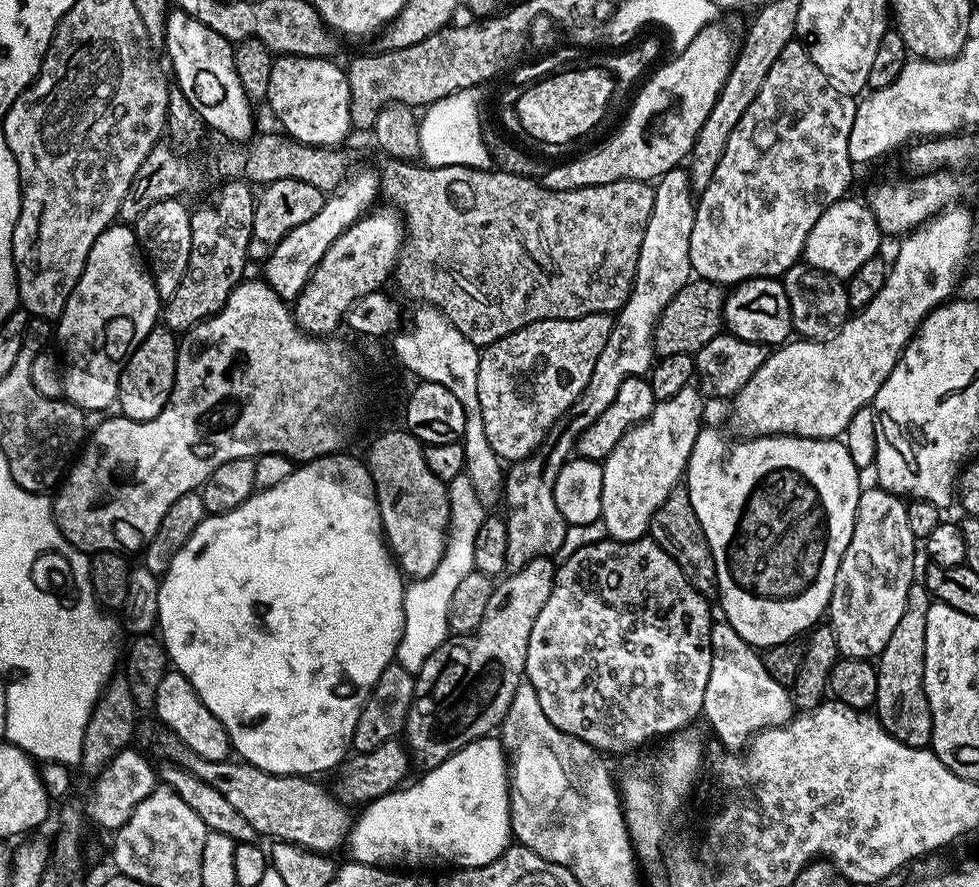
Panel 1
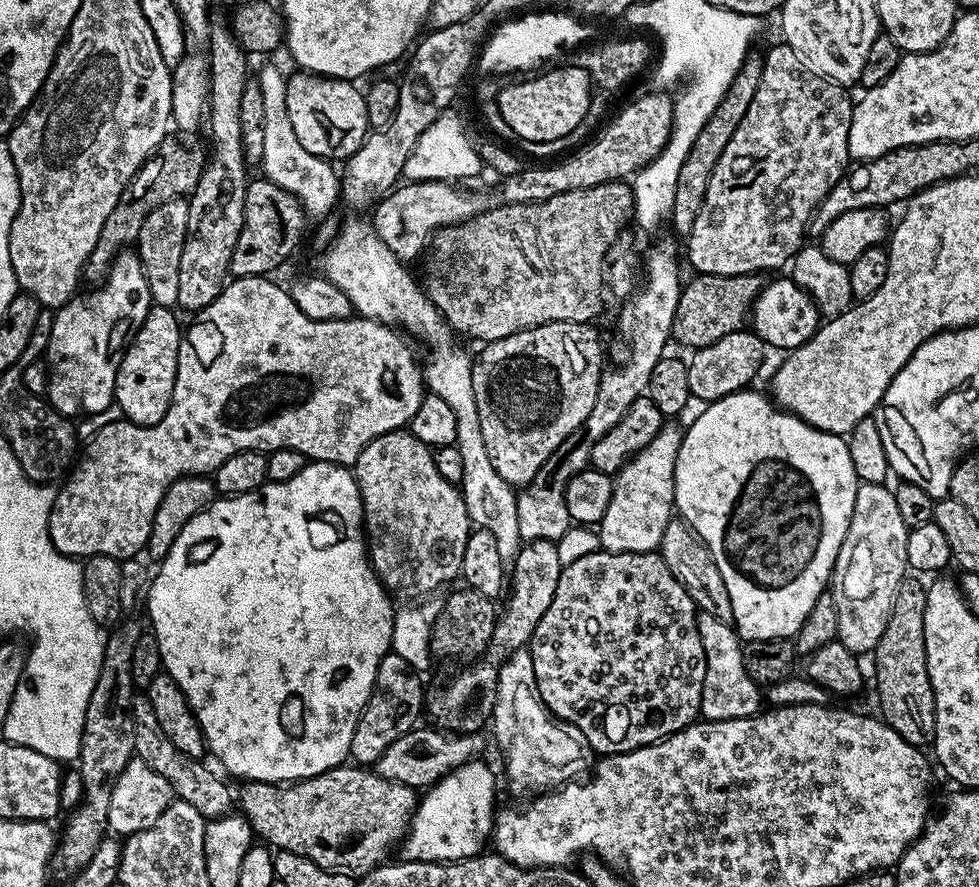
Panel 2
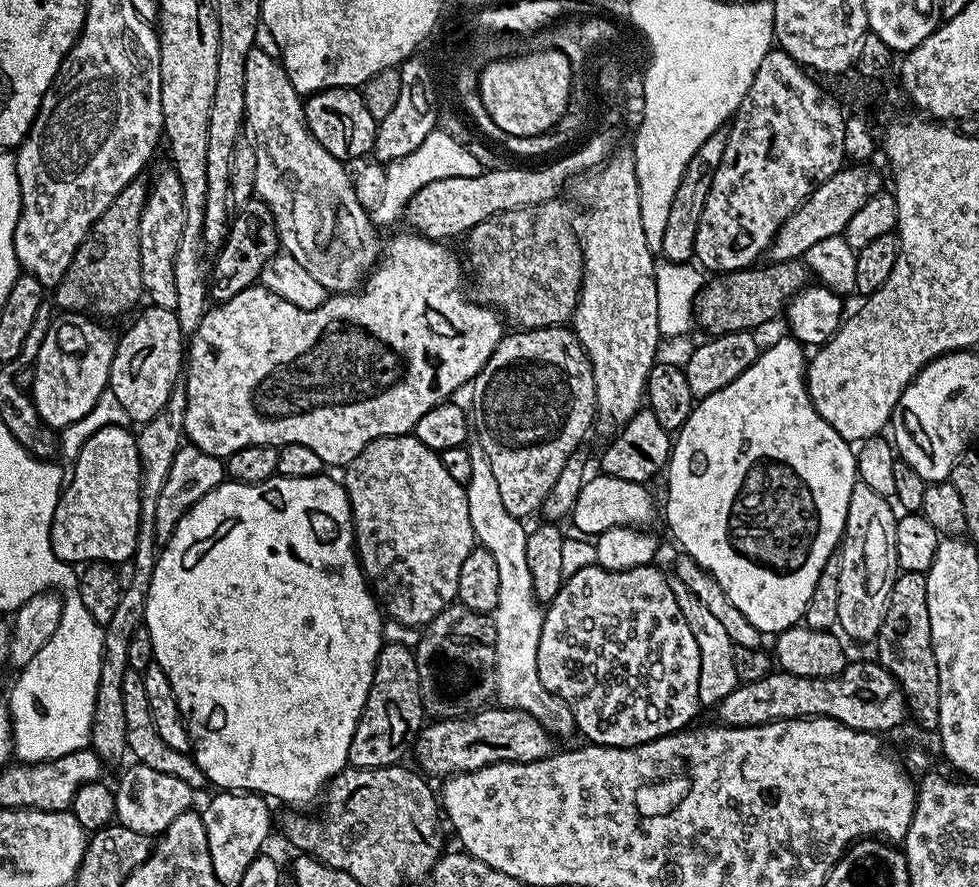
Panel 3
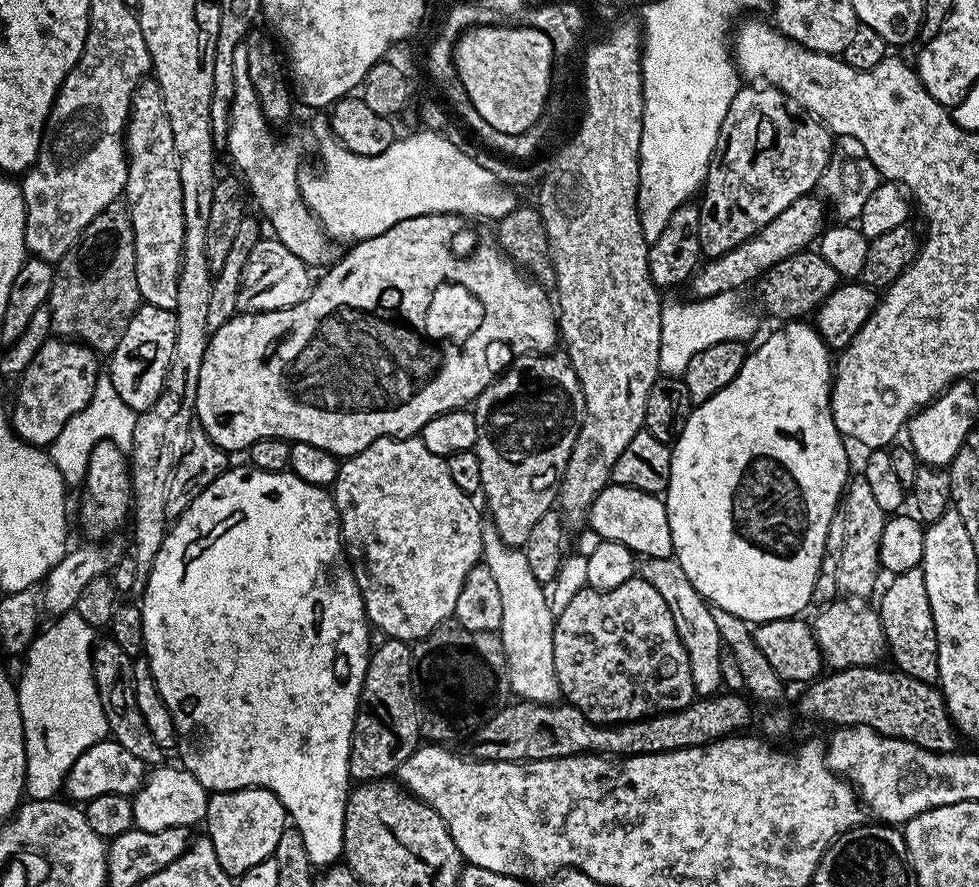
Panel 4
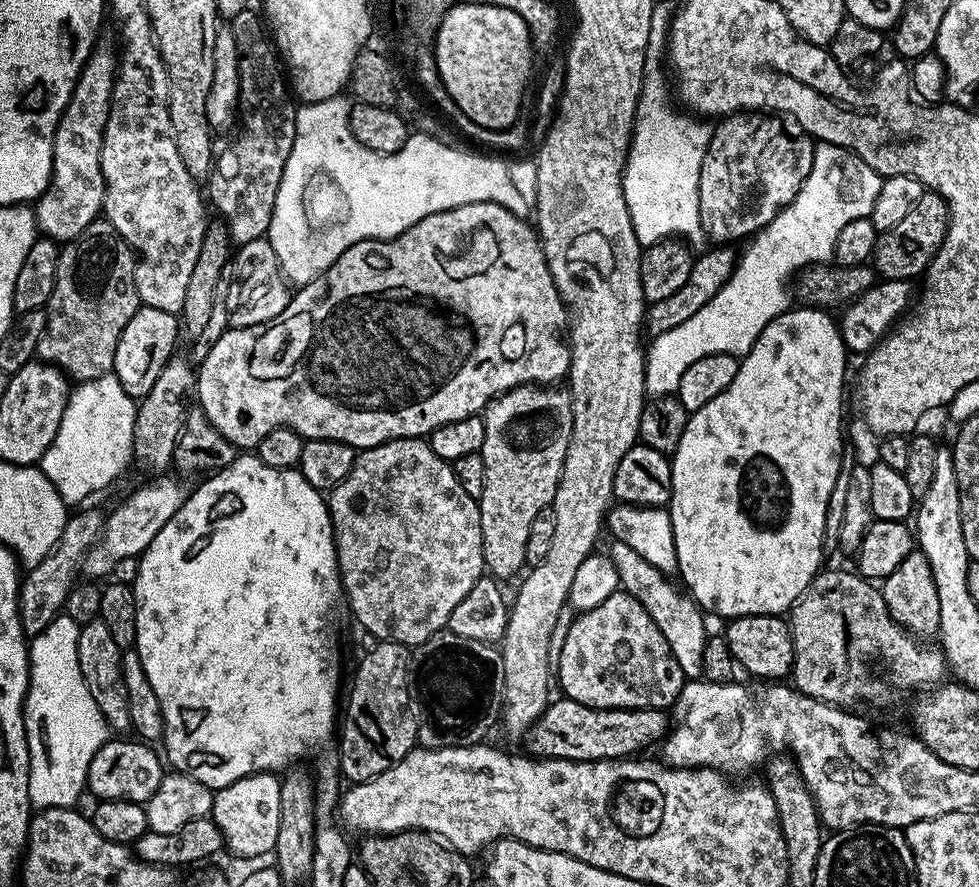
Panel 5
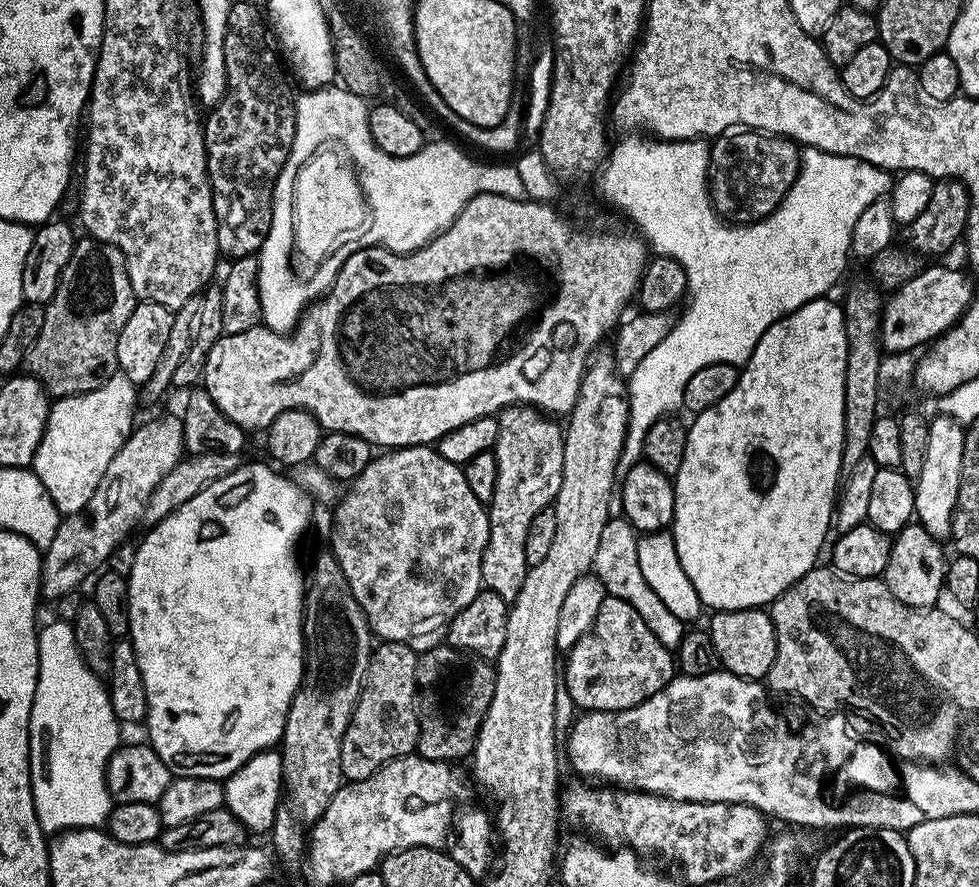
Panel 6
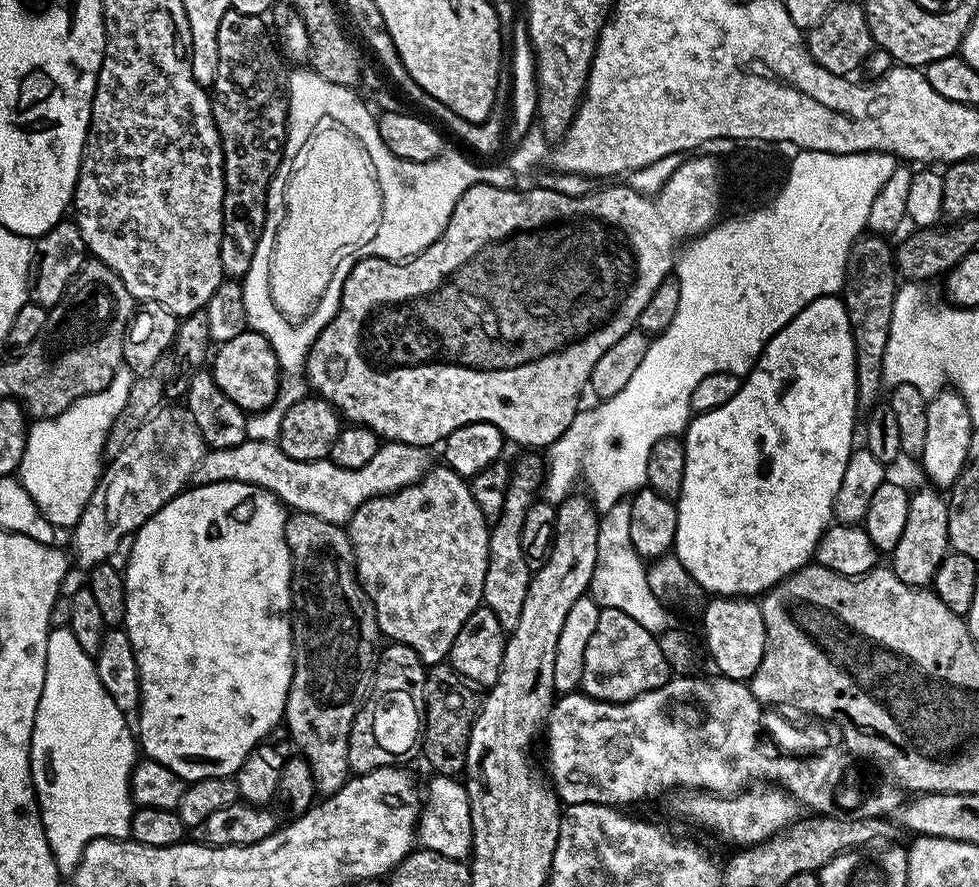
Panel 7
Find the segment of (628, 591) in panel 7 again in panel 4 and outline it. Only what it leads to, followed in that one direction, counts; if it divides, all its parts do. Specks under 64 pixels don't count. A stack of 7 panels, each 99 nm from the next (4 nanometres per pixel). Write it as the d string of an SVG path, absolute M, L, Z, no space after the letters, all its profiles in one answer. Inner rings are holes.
M672 557L644 558L638 564L639 579L650 582L662 598L666 598L666 606L670 606L670 614L674 618L674 626L678 636L682 638L684 649L690 662L690 674L694 682L696 696L703 698L717 695L722 688L722 669L719 662L719 652L722 647L718 628L711 618L711 607L708 601L703 600L694 590L690 578L686 578L686 570Z

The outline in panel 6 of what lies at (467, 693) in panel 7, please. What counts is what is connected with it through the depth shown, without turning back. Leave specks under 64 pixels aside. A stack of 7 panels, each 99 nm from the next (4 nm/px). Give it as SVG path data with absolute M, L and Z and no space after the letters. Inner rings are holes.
M437 646L426 652L419 653L416 662L416 687L424 692L432 700L444 700L452 696L452 704L444 704L436 708L432 713L420 717L420 739L418 741L419 755L431 760L447 760L457 762L463 758L471 757L473 748L476 747L476 739L480 733L480 727L484 716L488 712L490 702L494 698L494 686L496 685L496 670L489 661L473 656L470 652L464 652L460 648L451 646Z

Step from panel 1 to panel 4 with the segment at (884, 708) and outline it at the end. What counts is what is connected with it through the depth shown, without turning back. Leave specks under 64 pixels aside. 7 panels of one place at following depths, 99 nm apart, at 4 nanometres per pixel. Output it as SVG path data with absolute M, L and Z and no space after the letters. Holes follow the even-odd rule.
M924 569L898 572L889 580L892 581L888 589L879 593L878 603L887 655L892 655L891 663L910 678L918 678L927 684L939 681L938 638L934 630L934 614L930 610L930 594L926 594Z

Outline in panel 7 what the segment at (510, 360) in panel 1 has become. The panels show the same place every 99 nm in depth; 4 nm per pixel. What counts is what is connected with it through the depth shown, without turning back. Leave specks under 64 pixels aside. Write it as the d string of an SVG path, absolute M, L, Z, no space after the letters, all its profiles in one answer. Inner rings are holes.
M524 454L517 464L511 465L512 477L506 490L504 512L491 525L488 533L488 565L482 604L483 607L494 610L498 622L502 622L505 633L508 634L514 630L514 626L518 626L522 605L526 603L528 583L532 580L532 571L522 558L522 522L526 518L526 510L536 503L546 475L545 461L536 456L539 455Z

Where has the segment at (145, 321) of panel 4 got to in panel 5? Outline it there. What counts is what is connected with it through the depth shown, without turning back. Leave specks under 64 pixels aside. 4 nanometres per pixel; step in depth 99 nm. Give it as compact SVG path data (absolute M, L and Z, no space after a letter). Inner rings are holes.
M141 306L126 322L126 330L122 330L122 338L118 338L118 350L114 350L114 366L118 382L122 382L122 390L134 398L143 398L154 386L158 374L162 374L162 366L177 351L176 328L178 332L178 316L175 312L154 310Z

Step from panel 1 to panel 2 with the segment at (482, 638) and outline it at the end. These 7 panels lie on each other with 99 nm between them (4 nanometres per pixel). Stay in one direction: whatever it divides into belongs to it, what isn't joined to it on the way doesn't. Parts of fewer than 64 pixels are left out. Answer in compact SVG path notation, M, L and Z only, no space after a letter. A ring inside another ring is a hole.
M530 540L521 543L520 553L510 566L510 591L507 593L508 605L503 605L499 613L489 658L480 658L469 663L436 697L431 697L427 705L427 715L432 715L437 725L444 730L457 732L480 732L491 721L492 711L496 705L498 694L498 678L500 669L497 662L503 661L507 650L520 650L531 641L538 622L542 622L542 614L550 610L550 602L554 602L554 590L558 590L558 578L562 574L564 564L558 562L558 546L554 540Z

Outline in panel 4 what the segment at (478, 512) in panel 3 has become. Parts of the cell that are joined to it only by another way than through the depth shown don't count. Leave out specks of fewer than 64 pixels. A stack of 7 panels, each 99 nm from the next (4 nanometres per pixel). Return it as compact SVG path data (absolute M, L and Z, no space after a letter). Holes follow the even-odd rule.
M494 530L485 531L482 562L493 575L502 597L499 637L508 659L508 687L521 701L555 704L561 699L558 674L554 670L554 626L545 585L534 578L530 562L520 548L511 548Z

